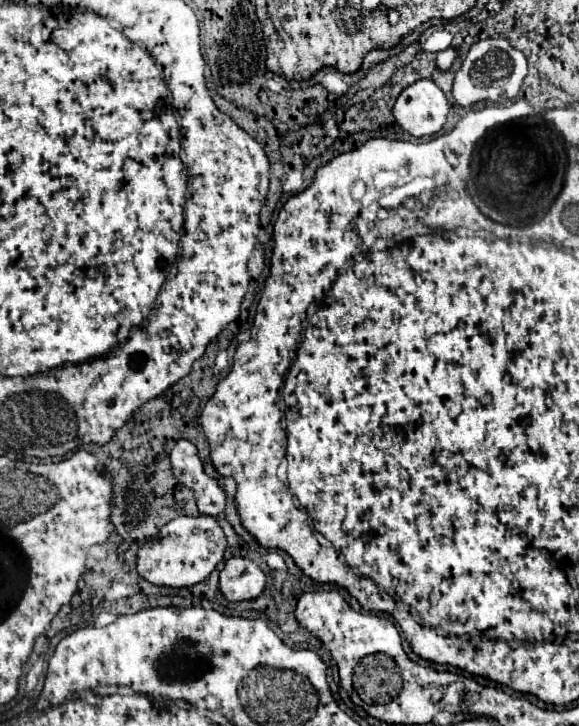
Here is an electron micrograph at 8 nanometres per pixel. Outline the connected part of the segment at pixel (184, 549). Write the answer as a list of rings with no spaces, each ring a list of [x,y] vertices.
[[[178,517],[164,525],[156,537],[146,541],[138,551],[136,571],[142,579],[164,587],[192,587],[204,581],[224,559],[226,537],[212,517]]]

